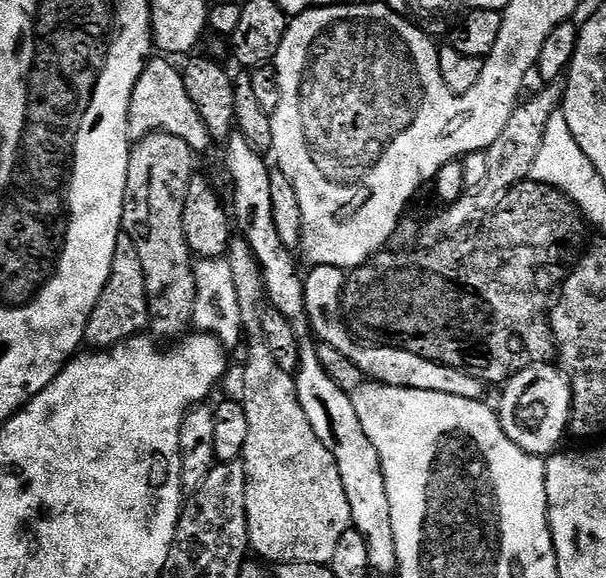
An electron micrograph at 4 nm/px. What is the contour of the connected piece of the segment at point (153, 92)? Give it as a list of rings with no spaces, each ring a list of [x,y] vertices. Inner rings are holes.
[[[151,58],[146,61],[144,70],[132,90],[132,98],[128,106],[128,130],[131,141],[137,142],[145,136],[161,134],[181,140],[195,154],[202,154],[212,146],[206,126],[201,122],[196,106],[192,104],[185,89],[182,72],[174,69],[169,59]]]

